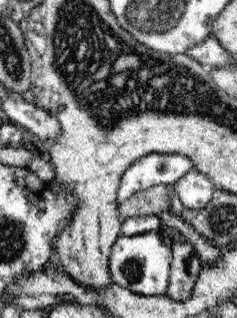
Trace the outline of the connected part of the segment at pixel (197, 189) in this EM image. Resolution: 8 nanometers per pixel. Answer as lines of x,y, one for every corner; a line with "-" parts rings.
191,170
175,183
176,192
184,208
197,212
207,208
214,191
213,181
204,174

